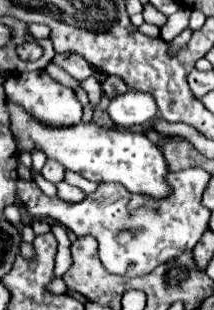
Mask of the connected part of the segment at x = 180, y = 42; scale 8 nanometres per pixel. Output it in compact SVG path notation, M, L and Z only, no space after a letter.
M187 28L187 30L183 30L177 38L173 38L169 43L169 50L171 55L177 54L180 50L183 50L185 46L187 46L187 42L189 42L189 38L191 38L191 29Z

